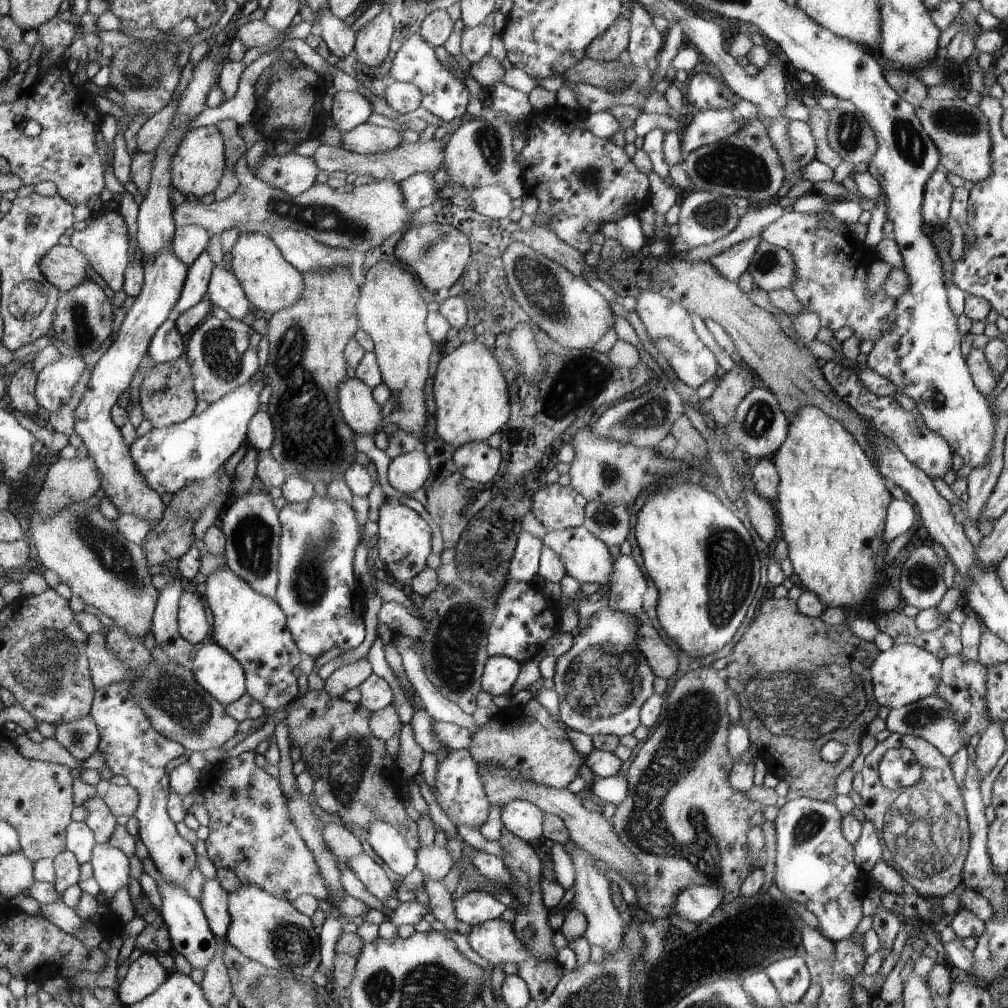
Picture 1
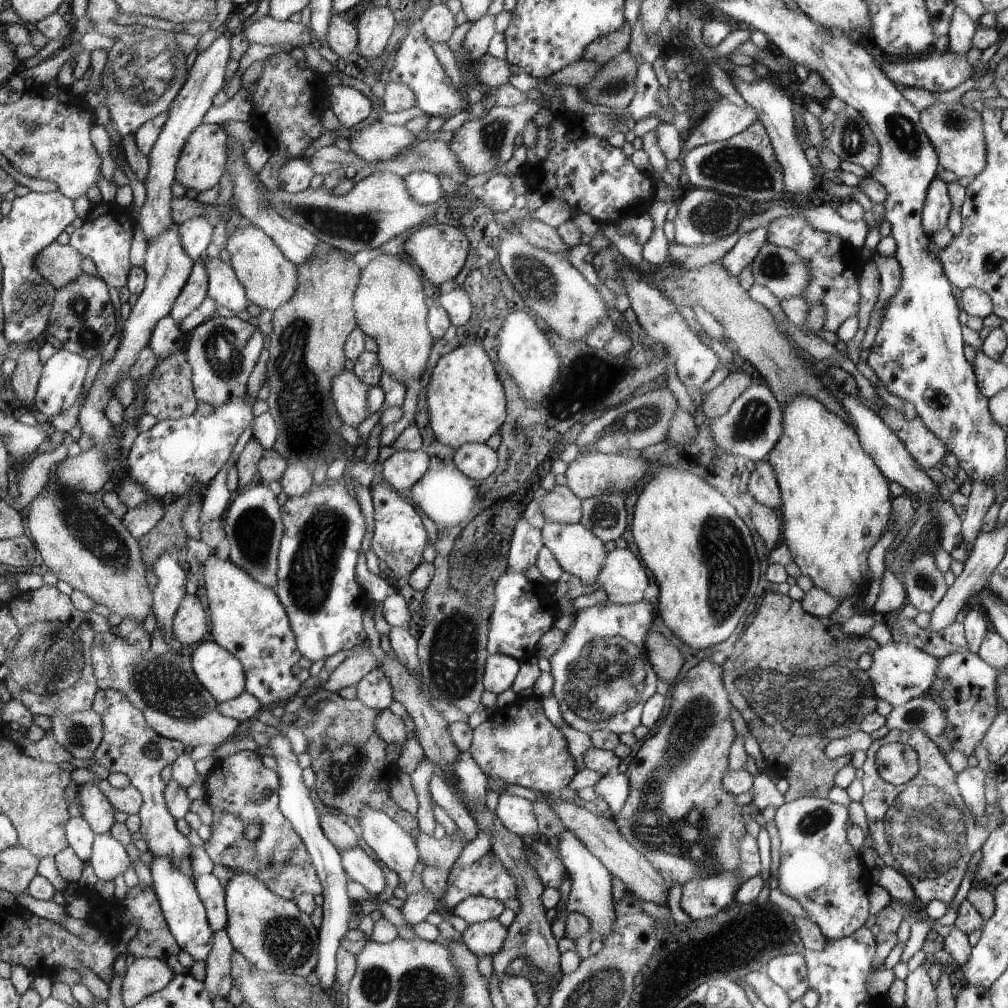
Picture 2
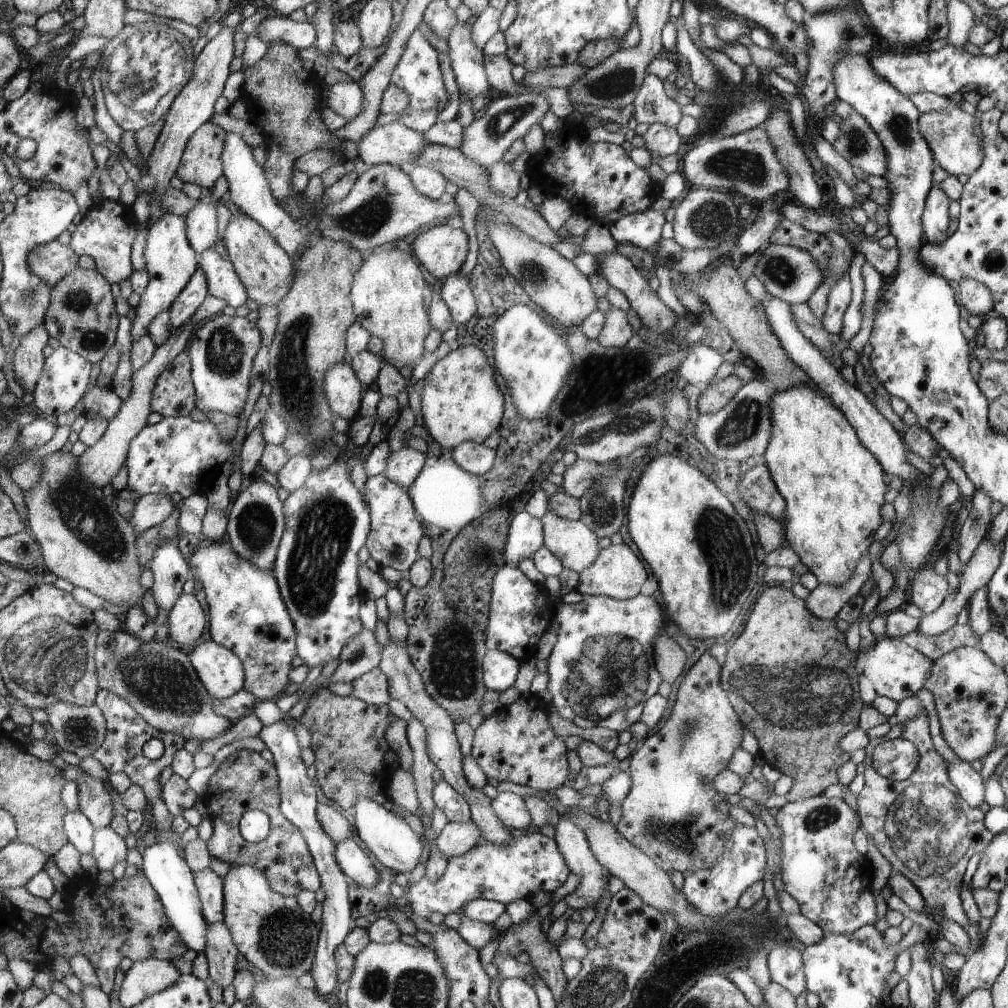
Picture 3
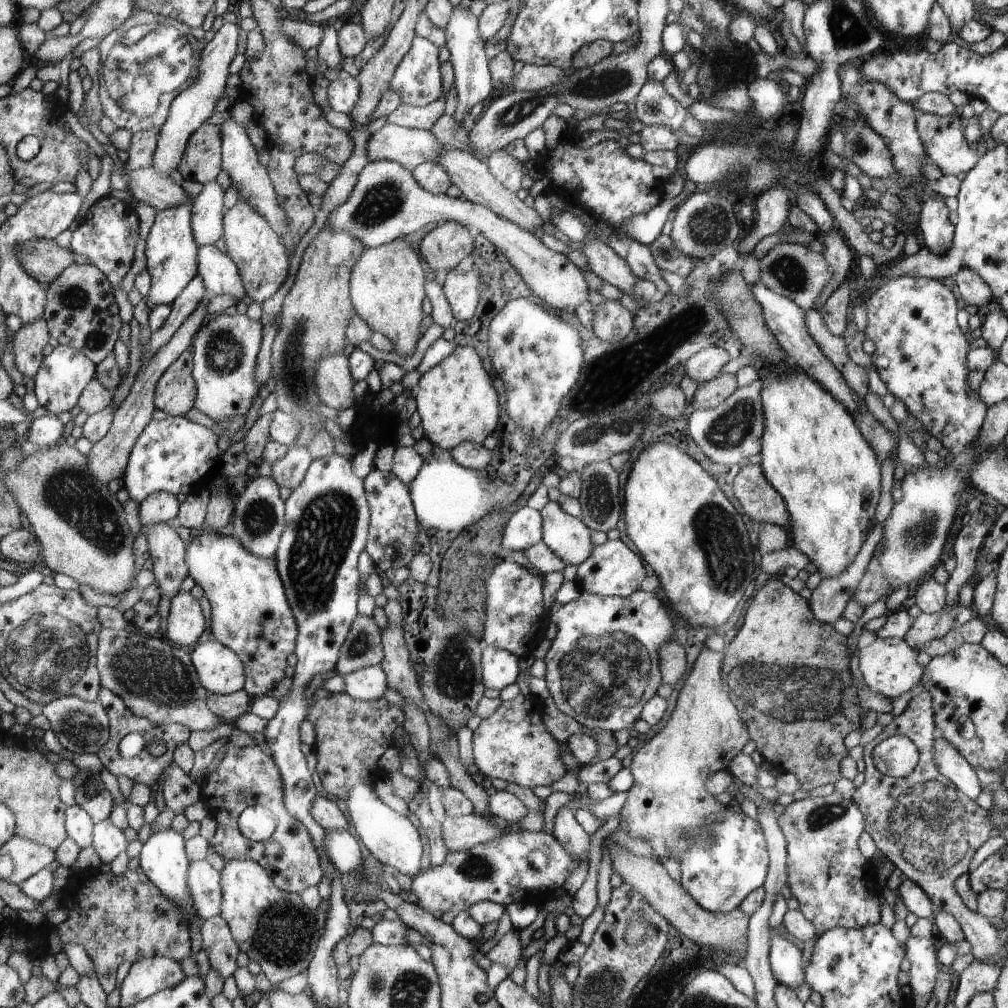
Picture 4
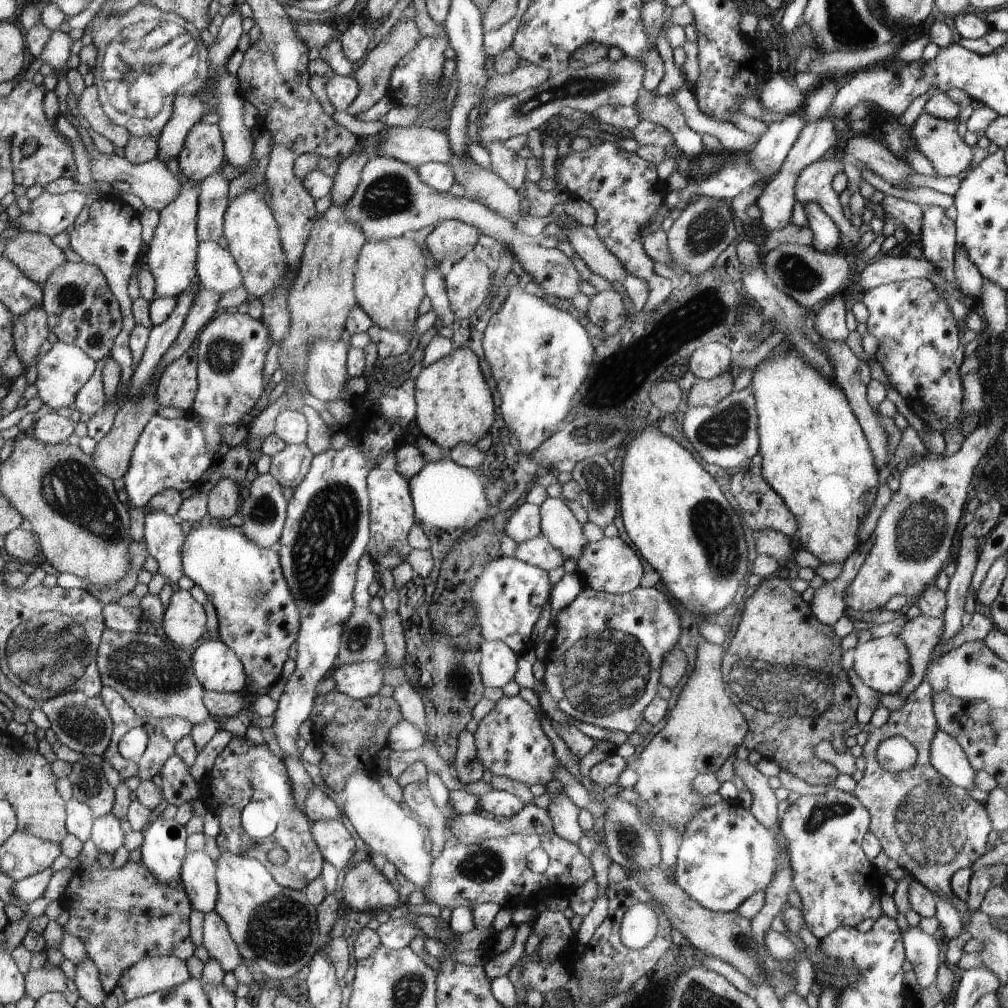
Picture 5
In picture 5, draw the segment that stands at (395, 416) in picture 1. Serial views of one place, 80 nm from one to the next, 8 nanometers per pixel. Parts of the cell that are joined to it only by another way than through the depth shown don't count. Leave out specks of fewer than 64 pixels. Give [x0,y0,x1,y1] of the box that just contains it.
[355,236,424,336]

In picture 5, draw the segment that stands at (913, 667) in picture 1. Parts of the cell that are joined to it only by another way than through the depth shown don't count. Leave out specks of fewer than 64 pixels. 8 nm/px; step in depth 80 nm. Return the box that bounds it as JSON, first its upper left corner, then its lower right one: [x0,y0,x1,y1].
[853,637,909,694]

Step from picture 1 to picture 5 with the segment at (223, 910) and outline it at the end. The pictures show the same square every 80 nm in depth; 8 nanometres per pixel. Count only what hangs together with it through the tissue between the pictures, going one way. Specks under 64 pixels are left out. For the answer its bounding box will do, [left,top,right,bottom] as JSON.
[181,852,218,914]

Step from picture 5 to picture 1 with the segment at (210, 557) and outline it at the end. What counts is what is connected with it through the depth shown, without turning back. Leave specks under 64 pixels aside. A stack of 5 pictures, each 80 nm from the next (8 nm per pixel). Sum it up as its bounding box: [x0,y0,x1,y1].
[206,566,303,713]

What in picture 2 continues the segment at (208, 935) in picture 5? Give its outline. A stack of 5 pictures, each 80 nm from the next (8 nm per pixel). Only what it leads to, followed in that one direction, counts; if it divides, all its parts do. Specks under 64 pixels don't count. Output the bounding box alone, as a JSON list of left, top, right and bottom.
[203,929,236,999]

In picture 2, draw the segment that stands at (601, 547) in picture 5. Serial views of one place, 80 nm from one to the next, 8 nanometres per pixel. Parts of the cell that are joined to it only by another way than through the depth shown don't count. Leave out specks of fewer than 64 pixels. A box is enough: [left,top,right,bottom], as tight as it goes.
[592,548,650,605]

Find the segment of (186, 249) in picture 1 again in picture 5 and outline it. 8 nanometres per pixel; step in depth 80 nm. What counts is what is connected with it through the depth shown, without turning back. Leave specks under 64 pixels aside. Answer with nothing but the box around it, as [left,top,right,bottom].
[197,170,228,242]

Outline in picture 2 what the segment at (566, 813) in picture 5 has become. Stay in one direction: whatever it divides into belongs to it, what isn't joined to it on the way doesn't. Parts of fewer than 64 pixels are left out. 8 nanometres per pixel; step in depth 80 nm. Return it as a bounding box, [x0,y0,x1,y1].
[554,828,617,941]

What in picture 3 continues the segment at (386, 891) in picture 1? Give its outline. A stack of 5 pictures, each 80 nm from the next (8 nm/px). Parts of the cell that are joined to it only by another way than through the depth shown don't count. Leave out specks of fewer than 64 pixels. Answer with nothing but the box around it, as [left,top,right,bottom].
[335,837,378,888]

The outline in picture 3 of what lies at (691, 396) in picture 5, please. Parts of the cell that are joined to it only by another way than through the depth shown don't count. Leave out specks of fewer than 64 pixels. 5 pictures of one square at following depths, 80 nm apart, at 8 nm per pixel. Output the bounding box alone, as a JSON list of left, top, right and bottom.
[697,374,744,414]

